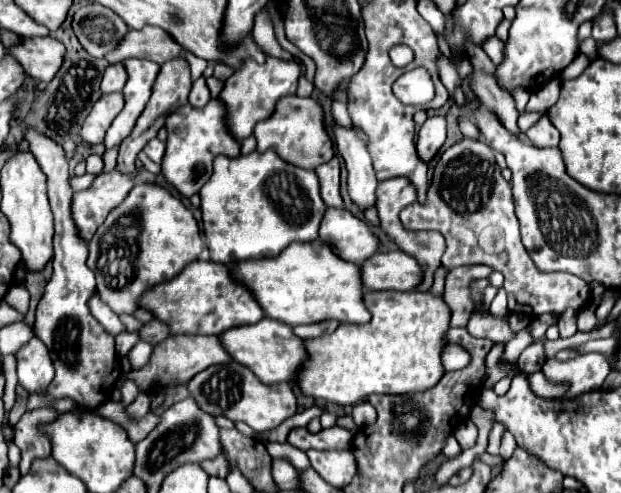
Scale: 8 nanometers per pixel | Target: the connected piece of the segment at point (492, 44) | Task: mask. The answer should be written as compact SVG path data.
M491 36L489 40L485 40L485 44L481 46L485 50L485 54L493 60L493 64L501 64L503 60L503 42L497 36Z

